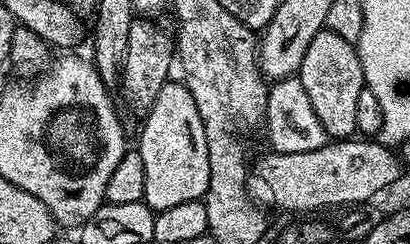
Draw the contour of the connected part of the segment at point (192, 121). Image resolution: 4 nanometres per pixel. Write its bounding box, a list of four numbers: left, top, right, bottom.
[139,81,211,212]

